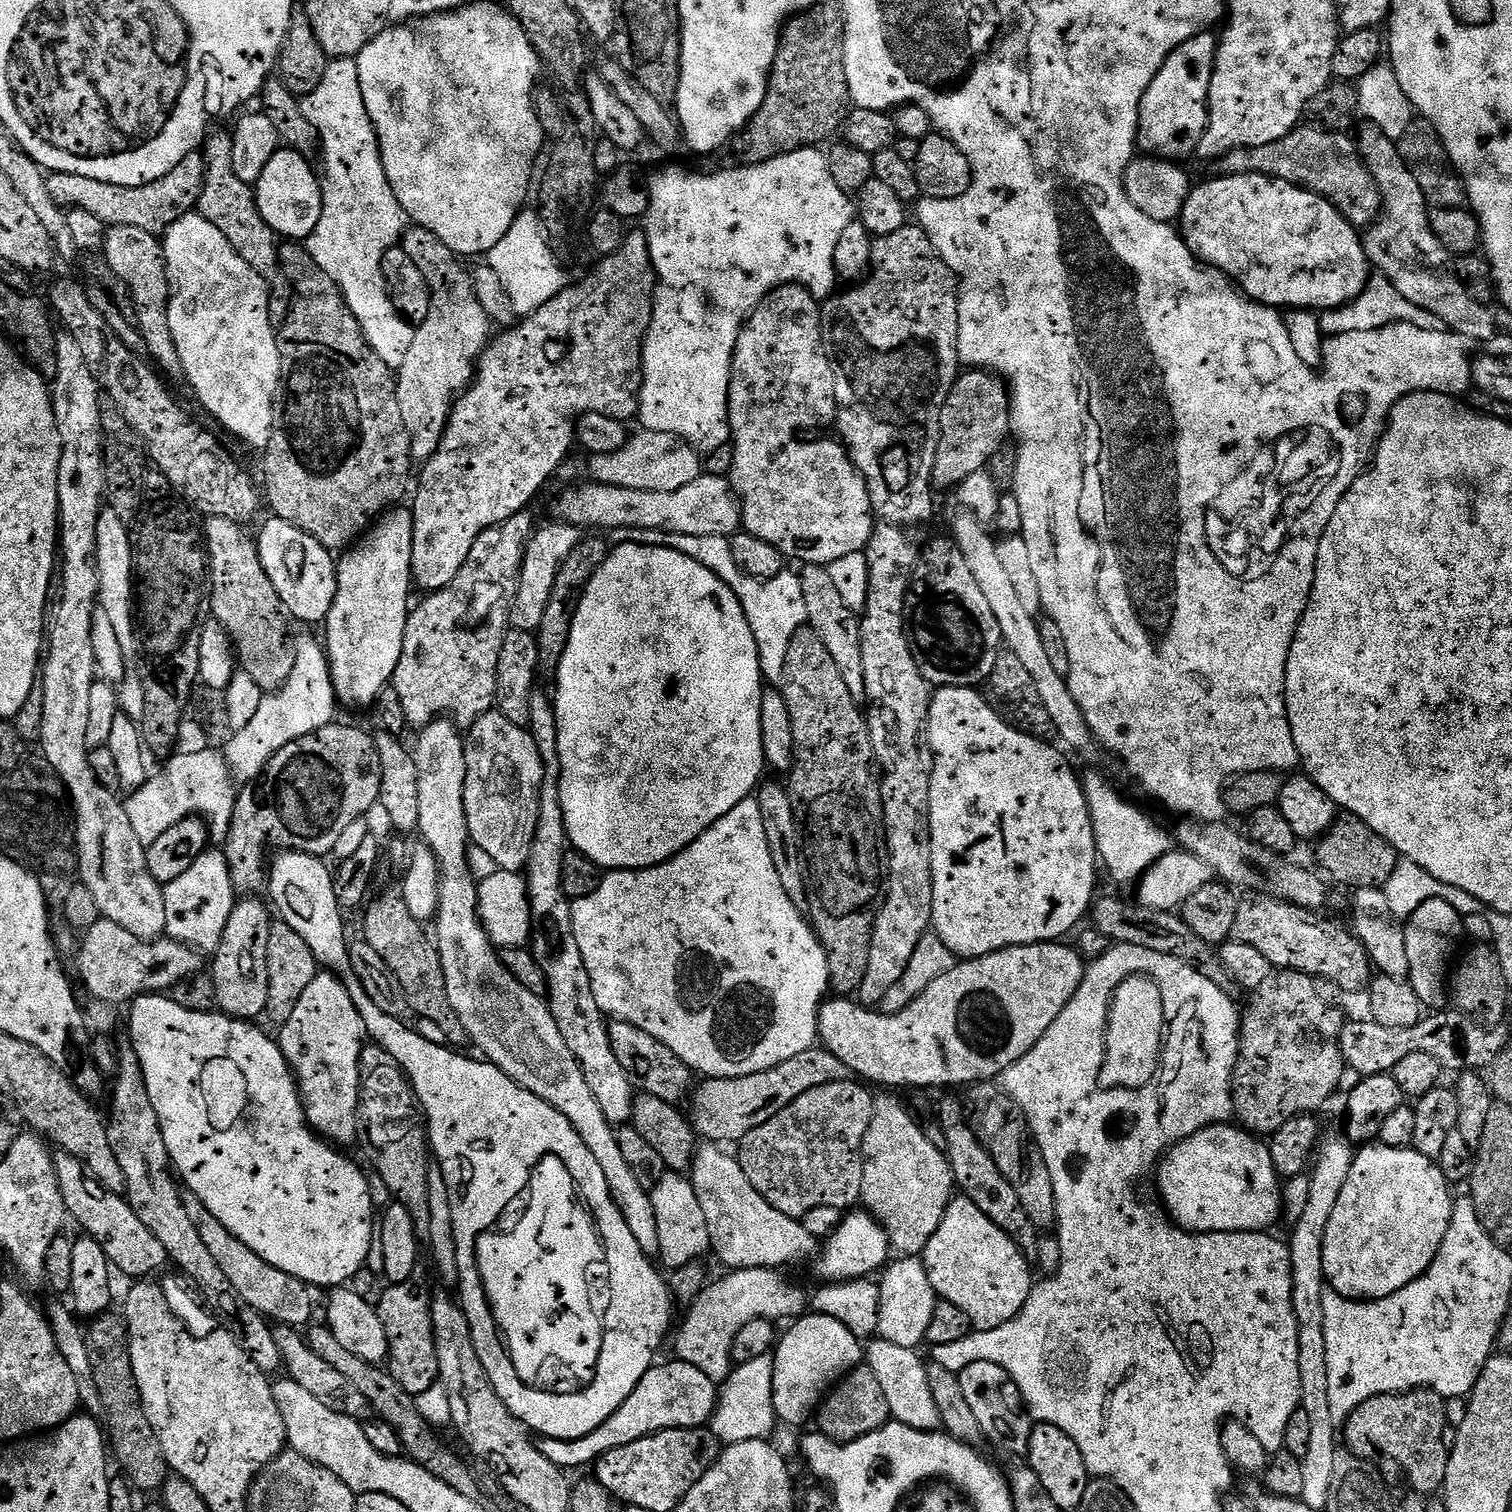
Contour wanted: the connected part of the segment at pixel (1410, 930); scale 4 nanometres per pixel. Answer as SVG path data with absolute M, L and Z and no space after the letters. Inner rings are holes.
M1427 900L1403 925L1409 972L1407 981L1421 1005L1428 1010L1444 1010L1448 1004L1448 967L1456 956L1460 939L1465 939L1464 917L1450 902Z

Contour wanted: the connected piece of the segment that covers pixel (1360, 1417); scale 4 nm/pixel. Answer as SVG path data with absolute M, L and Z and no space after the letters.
M1414 1388L1411 1392L1375 1396L1362 1402L1343 1421L1342 1440L1355 1456L1371 1457L1372 1448L1389 1456L1404 1471L1407 1487L1428 1498L1439 1493L1446 1482L1450 1444L1444 1441L1444 1428L1448 1427L1445 1397L1431 1388Z

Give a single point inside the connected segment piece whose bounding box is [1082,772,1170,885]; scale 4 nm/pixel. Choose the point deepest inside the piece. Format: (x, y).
(1128, 842)

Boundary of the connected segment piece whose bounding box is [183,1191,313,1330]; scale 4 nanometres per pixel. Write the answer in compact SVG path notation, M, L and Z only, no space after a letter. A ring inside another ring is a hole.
M185 1191L183 1195L186 1214L190 1214L190 1222L194 1222L194 1227L198 1230L202 1242L206 1242L206 1247L210 1250L210 1255L214 1257L214 1262L218 1262L222 1274L226 1274L230 1286L234 1286L234 1290L238 1290L242 1302L246 1302L251 1308L261 1312L269 1321L277 1322L282 1326L300 1330L311 1325L313 1323L313 1289L304 1281L278 1270L274 1266L270 1266L270 1262L258 1258L258 1254L254 1254L254 1250L250 1250L250 1246L246 1246L241 1240L234 1238L234 1234L230 1234L230 1230L226 1230L226 1226L222 1226L222 1222L218 1222L218 1218L214 1218L214 1214L210 1214L210 1210L206 1210L206 1206L194 1193Z

